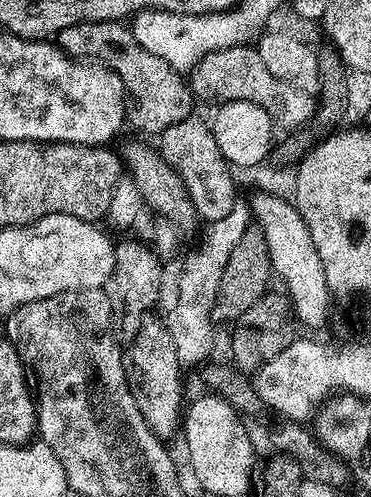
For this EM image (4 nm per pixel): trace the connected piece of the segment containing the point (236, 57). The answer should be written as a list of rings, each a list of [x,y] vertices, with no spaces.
[[[253,45],[224,48],[206,54],[188,74],[188,87],[191,95],[202,102],[221,104],[232,100],[252,100],[260,104],[264,112],[273,120],[275,127],[289,132],[302,126],[314,114],[315,99],[305,94],[306,90],[297,86],[288,86],[276,80],[264,64],[258,61]]]

